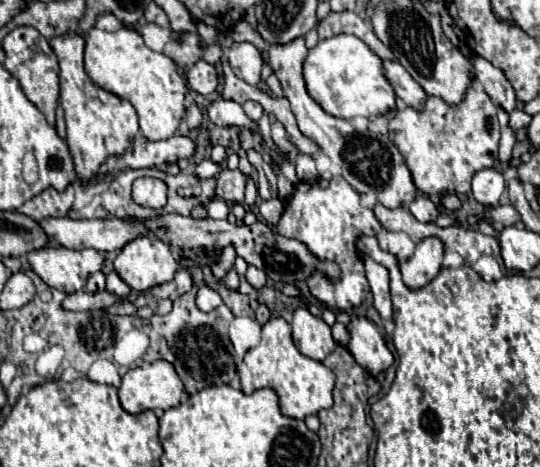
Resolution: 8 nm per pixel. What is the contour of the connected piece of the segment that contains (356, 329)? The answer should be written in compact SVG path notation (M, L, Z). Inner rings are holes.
M353 318L347 328L351 332L347 348L365 370L377 376L393 364L393 354L373 322L367 318Z

